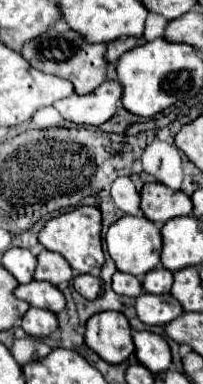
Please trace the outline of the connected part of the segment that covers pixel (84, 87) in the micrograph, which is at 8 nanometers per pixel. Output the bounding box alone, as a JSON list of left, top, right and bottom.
[21,30,107,94]

